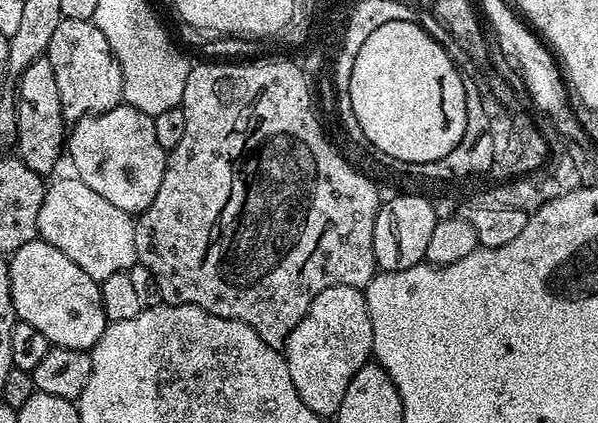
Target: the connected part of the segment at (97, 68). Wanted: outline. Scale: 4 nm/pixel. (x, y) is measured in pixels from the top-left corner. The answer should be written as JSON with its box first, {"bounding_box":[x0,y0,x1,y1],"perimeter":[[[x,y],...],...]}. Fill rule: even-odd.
{"bounding_box":[45,18,123,123],"perimeter":[[[63,18],[61,23],[57,23],[57,28],[49,38],[45,56],[49,59],[49,67],[53,67],[53,75],[57,75],[57,95],[61,95],[64,122],[74,123],[90,113],[104,113],[120,104],[123,96],[123,76],[105,35],[101,35],[94,20]]]}

